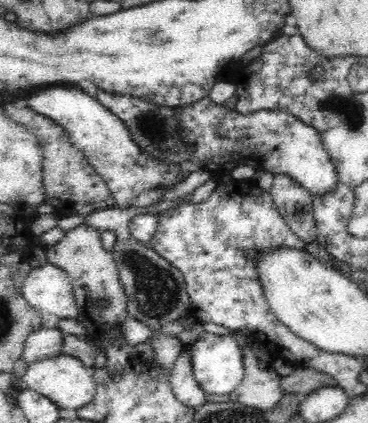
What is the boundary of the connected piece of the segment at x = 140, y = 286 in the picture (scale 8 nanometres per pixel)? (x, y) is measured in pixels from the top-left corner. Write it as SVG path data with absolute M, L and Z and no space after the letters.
M212 173L205 184L201 184L187 197L169 200L169 202L167 200L165 202L160 201L155 206L145 206L145 208L143 206L141 208L132 206L131 208L121 209L113 206L105 210L93 211L85 216L85 224L91 225L100 231L112 230L117 235L117 242L112 251L114 252L118 275L126 296L128 316L147 325L151 331L159 331L162 326L185 317L189 310L189 295L182 272L169 264L152 248L132 238L128 227L130 218L147 213L157 215L183 203L197 204L204 202L213 193L217 182L219 182L219 178L216 178Z

